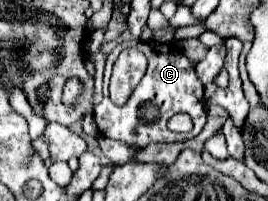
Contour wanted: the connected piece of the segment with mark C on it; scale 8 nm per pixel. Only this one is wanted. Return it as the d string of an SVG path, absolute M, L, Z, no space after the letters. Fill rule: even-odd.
M131 39L131 41L125 41L125 45L139 47L139 51L143 51L145 57L149 59L149 67L141 83L131 93L129 101L125 105L115 105L109 97L109 75L111 75L111 65L114 65L124 44L118 44L108 55L105 64L105 95L103 95L103 101L95 105L95 111L93 111L95 125L103 133L103 137L117 139L129 145L139 145L139 147L145 147L149 143L161 143L161 141L173 143L173 141L191 139L193 133L175 133L175 131L169 131L167 127L167 121L181 111L193 117L195 135L199 135L205 125L205 99L203 99L203 83L195 73L195 65L183 55L183 51L167 43L163 45L155 41L143 43L139 39Z

